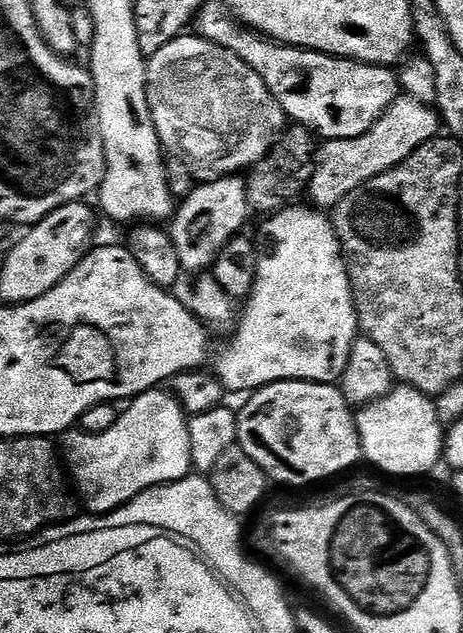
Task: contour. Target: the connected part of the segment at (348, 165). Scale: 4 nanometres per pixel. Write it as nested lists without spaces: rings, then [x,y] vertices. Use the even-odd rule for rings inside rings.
[[[400,93],[381,120],[356,138],[332,138],[318,147],[313,176],[309,183],[310,201],[319,208],[334,208],[349,192],[361,188],[369,180],[397,168],[417,148],[429,140],[440,137],[441,119],[438,109],[430,102],[413,100],[413,96]],[[328,206],[328,207],[327,207]]]

